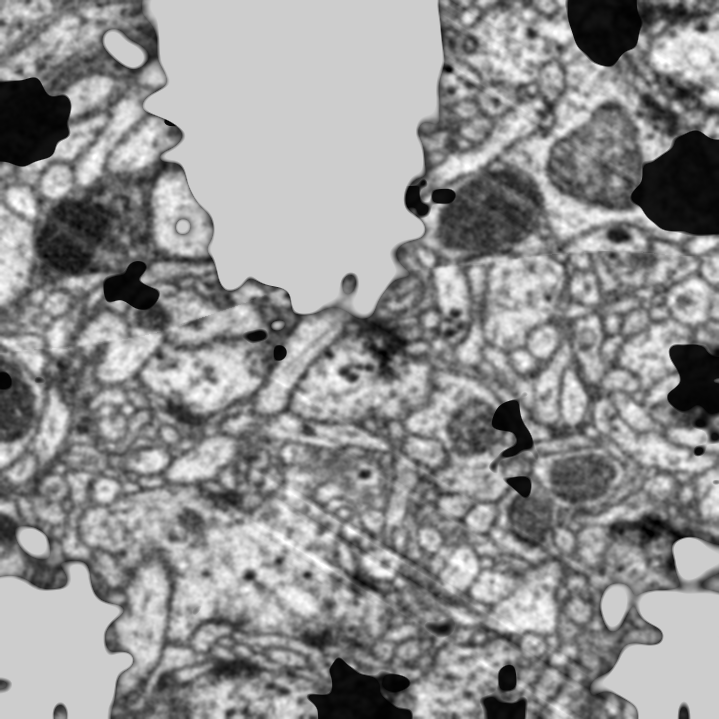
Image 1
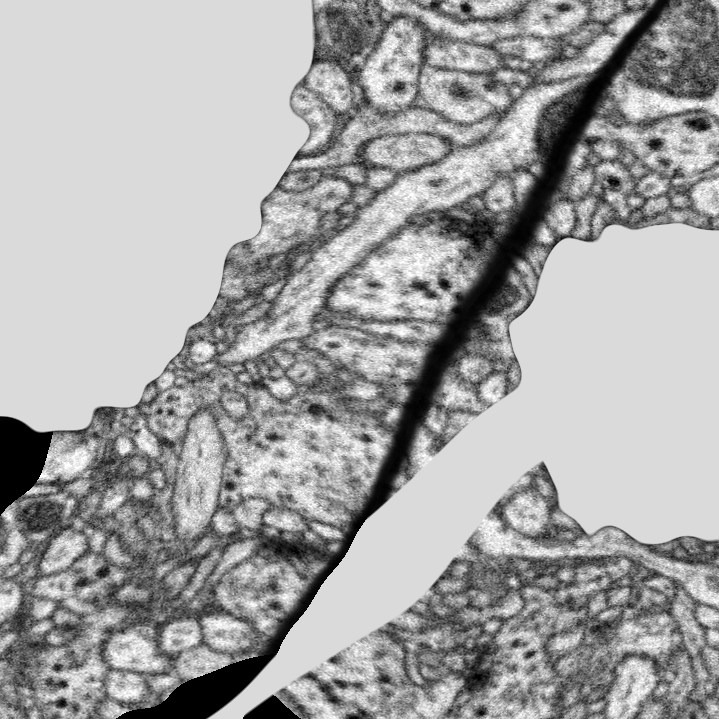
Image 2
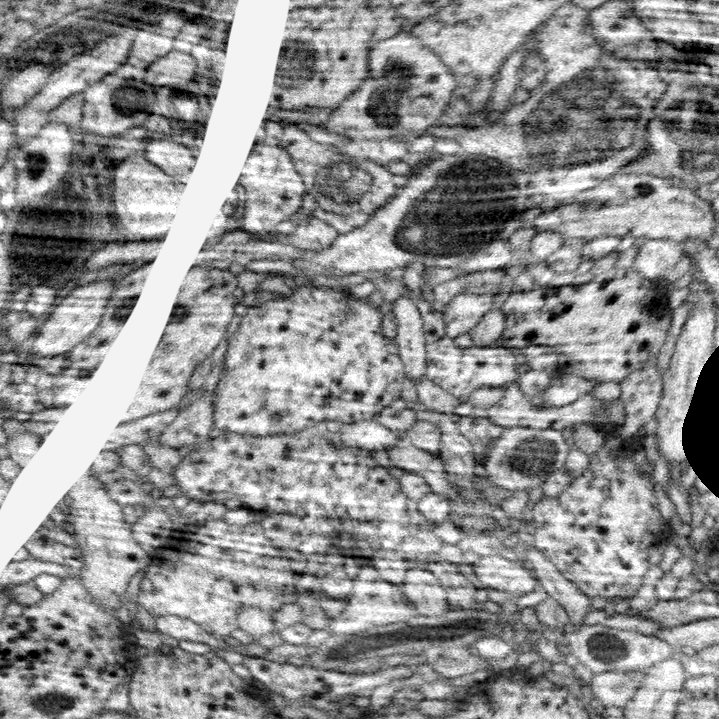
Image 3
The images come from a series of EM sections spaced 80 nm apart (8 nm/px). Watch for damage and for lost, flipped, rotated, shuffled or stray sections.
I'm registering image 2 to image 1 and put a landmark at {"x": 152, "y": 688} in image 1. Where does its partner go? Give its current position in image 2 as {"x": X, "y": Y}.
{"x": 198, "y": 571}

